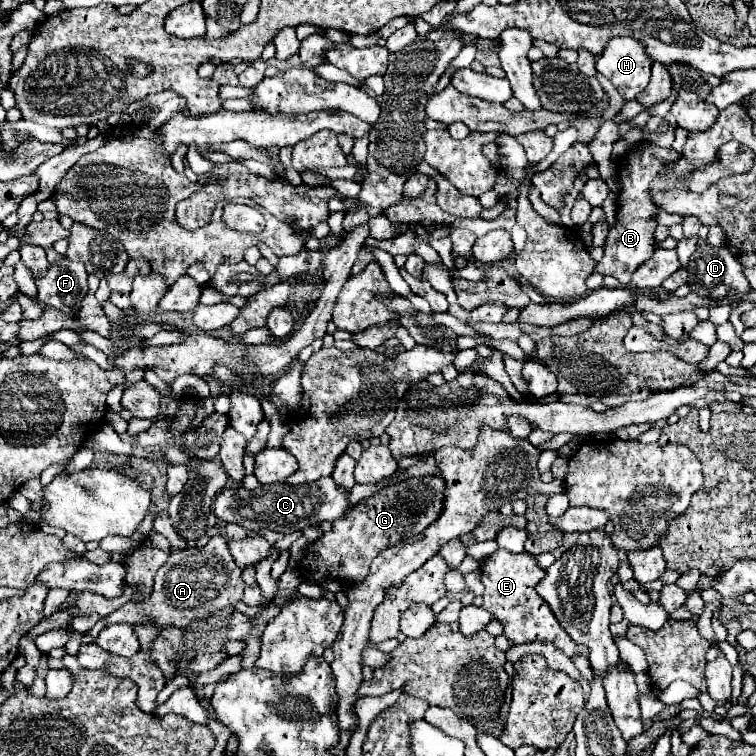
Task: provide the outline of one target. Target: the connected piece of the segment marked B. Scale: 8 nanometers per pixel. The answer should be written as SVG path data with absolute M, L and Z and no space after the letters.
M644 143L638 147L632 147L626 155L622 155L618 159L618 171L616 171L616 185L618 185L618 197L616 197L616 221L610 227L606 245L604 245L604 257L602 261L596 265L594 273L600 275L612 275L616 277L622 285L630 283L630 275L632 271L642 265L644 261L650 259L650 255L654 253L654 231L656 231L656 213L658 213L658 205L652 201L650 195L650 183L658 177L664 175L664 171L668 169L670 163L678 161L682 157L682 153L674 151L674 149L664 149L658 147L654 143Z

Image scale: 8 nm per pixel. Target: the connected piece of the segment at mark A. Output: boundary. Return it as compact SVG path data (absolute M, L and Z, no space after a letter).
M222 535L210 537L204 547L188 547L184 551L170 553L168 561L158 569L154 579L154 593L140 605L124 603L118 611L106 615L104 627L112 623L138 623L142 615L150 615L156 623L172 623L176 627L186 627L196 619L206 619L220 611L226 605L232 605L242 599L244 581L242 569L234 563L234 557L228 553L226 539Z

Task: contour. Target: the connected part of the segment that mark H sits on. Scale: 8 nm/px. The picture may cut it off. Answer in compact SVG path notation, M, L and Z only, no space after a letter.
M614 37L608 41L606 49L602 51L600 59L596 61L596 69L610 79L614 89L624 97L624 99L634 99L650 81L650 65L652 59L644 53L644 45L638 43L632 37Z

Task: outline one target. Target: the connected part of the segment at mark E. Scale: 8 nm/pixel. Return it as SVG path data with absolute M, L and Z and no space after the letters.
M498 549L494 555L490 555L482 565L482 583L486 587L482 599L482 607L490 611L504 627L504 637L512 643L552 643L558 647L564 655L588 655L588 649L584 645L578 645L570 639L570 635L562 629L550 607L540 599L540 595L534 591L538 579L544 577L544 571L536 565L534 557L530 553L510 553L504 549Z

